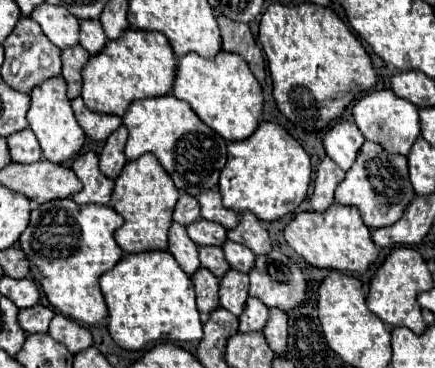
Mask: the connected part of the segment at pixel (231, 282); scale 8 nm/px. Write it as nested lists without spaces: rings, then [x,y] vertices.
[[[229,270],[223,278],[221,278],[221,288],[219,288],[219,300],[221,306],[229,312],[233,312],[235,316],[239,316],[245,308],[245,302],[249,298],[249,290],[247,290],[247,274],[237,272],[237,270]]]

